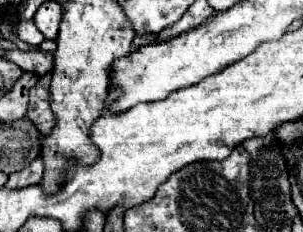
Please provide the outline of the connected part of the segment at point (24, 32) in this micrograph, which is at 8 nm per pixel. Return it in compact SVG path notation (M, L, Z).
M23 20L23 22L19 22L19 26L17 26L17 34L19 34L19 38L23 40L23 42L27 42L29 46L39 46L45 38L43 38L43 34L37 30L37 26L33 24L33 20Z

